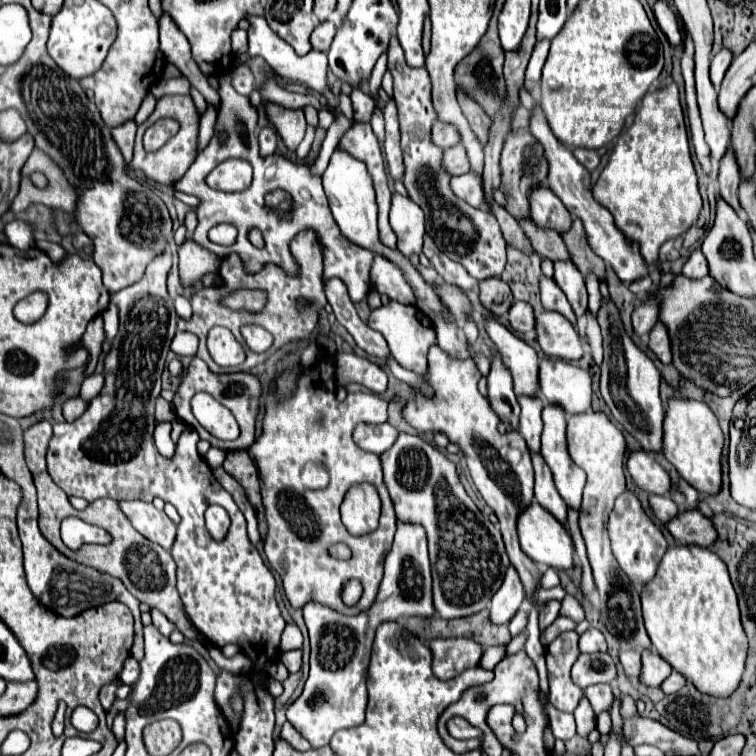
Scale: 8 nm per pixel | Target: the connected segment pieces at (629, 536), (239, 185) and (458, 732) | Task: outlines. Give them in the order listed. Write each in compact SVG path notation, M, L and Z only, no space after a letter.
M625 490L615 500L615 508L611 510L607 520L607 532L611 538L611 550L615 560L619 562L619 568L627 574L627 578L633 584L641 584L641 586L647 584L657 572L657 566L667 550L667 540L661 534L661 530L651 522L651 518L645 514L645 510L641 508L641 502L631 490Z
M225 160L217 168L209 172L205 178L207 186L223 192L241 192L245 190L252 181L253 170L249 162L243 160Z
M455 716L447 722L447 732L457 740L469 740L469 738L481 736L481 732L475 726L471 726L465 718L459 718L459 716Z

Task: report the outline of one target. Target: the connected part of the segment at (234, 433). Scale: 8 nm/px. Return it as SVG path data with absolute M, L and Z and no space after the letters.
M197 394L191 402L193 414L199 424L221 440L234 440L240 434L235 418L209 394Z

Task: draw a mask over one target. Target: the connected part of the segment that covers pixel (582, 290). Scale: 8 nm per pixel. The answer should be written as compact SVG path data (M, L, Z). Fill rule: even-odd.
M557 260L555 262L555 282L565 292L573 312L577 318L587 314L587 288L583 274L577 270L577 266L569 260Z

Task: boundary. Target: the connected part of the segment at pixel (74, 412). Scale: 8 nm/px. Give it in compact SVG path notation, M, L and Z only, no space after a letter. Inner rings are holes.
M71 398L71 400L67 400L65 406L63 406L63 416L65 416L67 422L73 422L73 420L77 420L77 418L85 412L85 408L87 408L87 402L85 402L85 400L81 400L81 398Z

